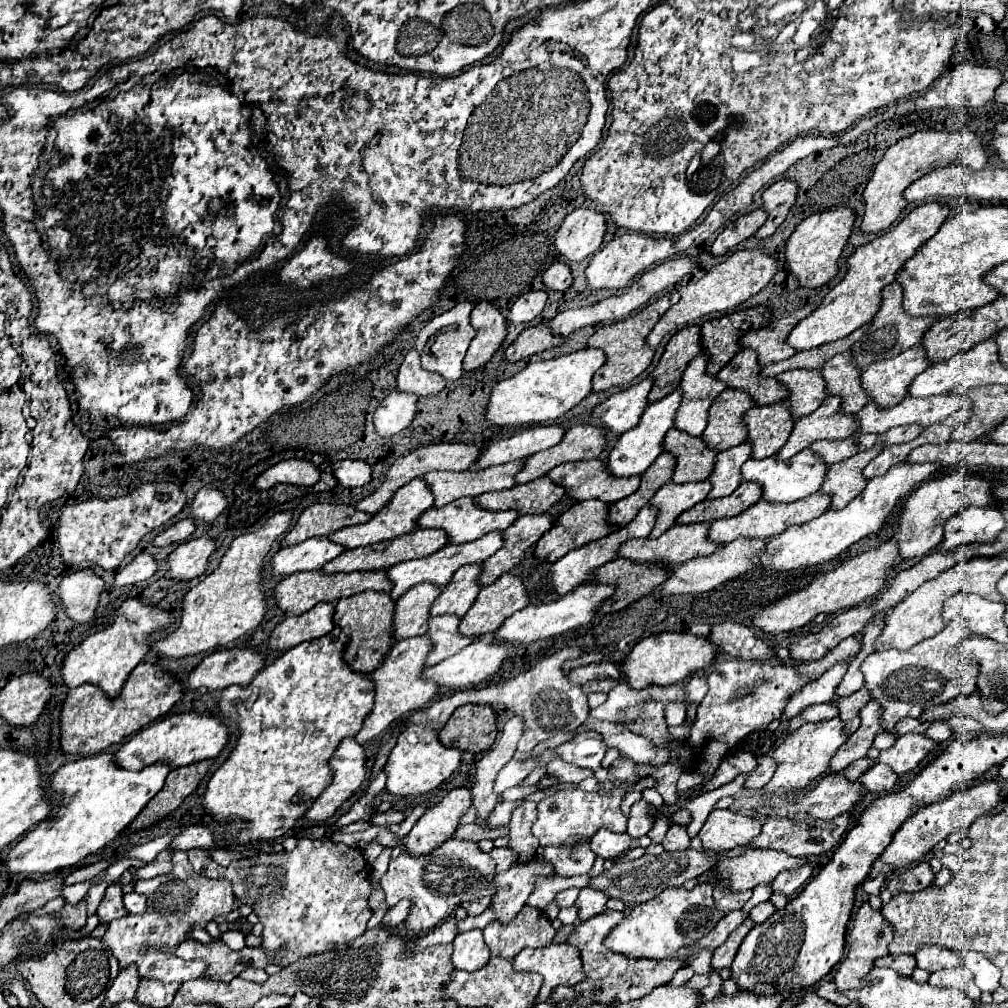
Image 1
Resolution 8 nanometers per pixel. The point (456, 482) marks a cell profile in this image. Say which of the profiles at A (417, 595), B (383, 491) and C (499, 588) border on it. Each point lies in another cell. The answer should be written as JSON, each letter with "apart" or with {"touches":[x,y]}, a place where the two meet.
{"A":"apart","B":{"touches":[446,470]},"C":"apart"}

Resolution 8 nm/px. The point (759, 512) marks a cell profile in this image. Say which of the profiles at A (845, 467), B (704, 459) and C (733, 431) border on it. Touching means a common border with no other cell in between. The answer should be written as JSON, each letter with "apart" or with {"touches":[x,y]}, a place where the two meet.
{"A":{"touches":[828,495]},"B":"apart","C":"apart"}

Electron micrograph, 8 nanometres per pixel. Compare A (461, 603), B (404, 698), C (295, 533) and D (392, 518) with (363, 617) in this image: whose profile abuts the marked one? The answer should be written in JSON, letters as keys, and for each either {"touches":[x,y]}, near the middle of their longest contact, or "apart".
{"A":"apart","B":{"touches":[382,658]},"C":"apart","D":"apart"}

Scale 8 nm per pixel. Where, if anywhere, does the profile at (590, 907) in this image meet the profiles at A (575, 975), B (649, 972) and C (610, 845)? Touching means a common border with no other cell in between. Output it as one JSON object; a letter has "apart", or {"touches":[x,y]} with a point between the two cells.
{"A":"apart","B":{"touches":[592,916]},"C":"apart"}

